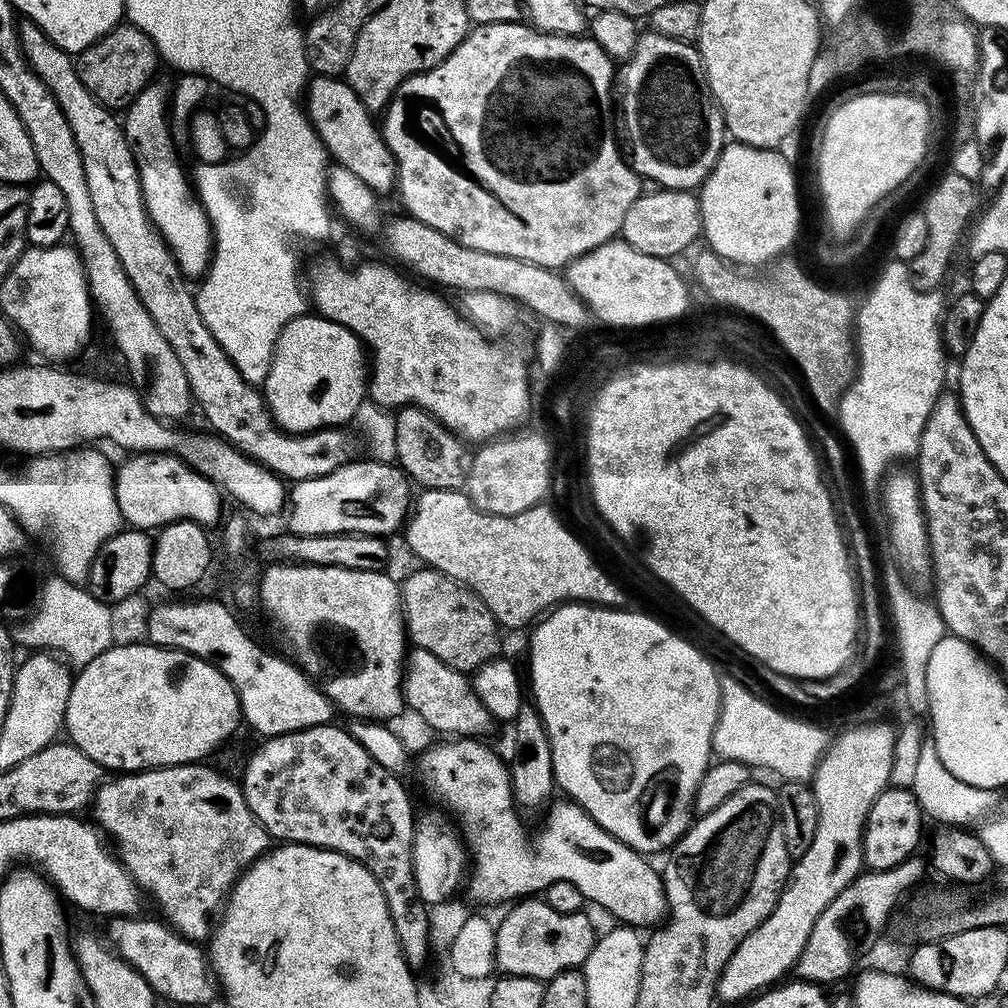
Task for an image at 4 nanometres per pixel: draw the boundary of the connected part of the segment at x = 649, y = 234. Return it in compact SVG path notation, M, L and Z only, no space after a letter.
M661 188L659 192L646 192L626 210L626 218L620 227L622 238L634 250L642 250L642 254L651 256L663 256L673 258L679 252L684 252L697 239L702 236L702 225L700 222L700 198L695 191L685 190L682 188Z

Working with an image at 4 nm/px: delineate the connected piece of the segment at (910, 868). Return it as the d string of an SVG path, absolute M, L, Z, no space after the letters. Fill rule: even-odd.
M912 855L910 857L905 857L901 861L897 861L895 864L891 866L884 866L877 870L872 870L876 872L871 872L871 870L866 870L860 874L858 878L854 880L850 884L850 886L846 886L845 890L842 890L841 894L838 894L838 897L834 898L833 902L830 902L830 905L827 906L826 910L822 912L812 924L811 930L808 932L808 936L804 943L801 945L800 952L797 953L795 962L794 962L794 969L796 968L797 974L804 980L804 982L810 984L819 984L818 982L834 982L836 980L842 979L848 972L849 974L855 969L857 965L858 954L862 953L862 956L867 955L866 953L876 942L879 943L879 940L883 937L883 932L886 924L886 918L889 917L889 912L892 910L895 905L897 905L900 901L900 897L902 894L906 893L914 884L918 883L924 876L926 872L926 866L922 859L918 858L919 855Z

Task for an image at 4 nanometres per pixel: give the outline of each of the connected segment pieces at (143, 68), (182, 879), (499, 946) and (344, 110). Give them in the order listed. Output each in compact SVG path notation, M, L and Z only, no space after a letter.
M130 22L117 24L102 38L98 38L98 42L79 52L75 61L82 86L94 94L98 103L113 110L124 110L134 102L143 88L153 83L152 75L156 67L162 64L151 38Z
M205 762L202 764L174 764L167 768L137 768L135 770L112 770L109 771L101 781L100 779L92 786L88 799L79 809L80 820L86 827L90 828L100 838L101 842L110 850L115 869L119 875L125 878L133 890L144 899L148 906L147 915L151 923L155 924L161 932L167 933L169 937L176 940L182 946L192 946L202 936L202 925L209 919L218 897L225 890L225 885L232 879L232 873L238 865L255 855L262 848L266 840L266 833L258 818L246 806L246 798L240 793L240 782L232 777L217 763Z
M525 896L507 905L504 918L493 924L492 980L547 980L554 970L583 961L590 947L583 915L558 913L543 899Z
M316 76L306 88L306 111L335 163L358 174L372 192L383 194L396 188L396 159L386 146L377 121L376 124L372 121L375 120L373 113L349 84L335 76Z

